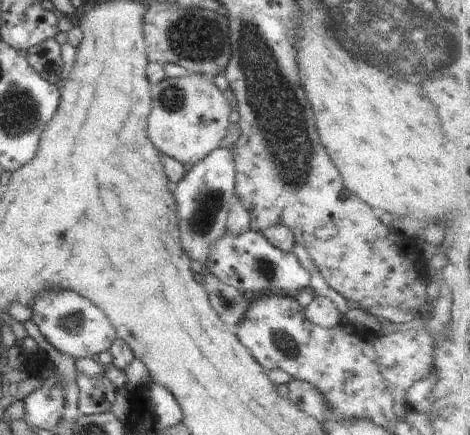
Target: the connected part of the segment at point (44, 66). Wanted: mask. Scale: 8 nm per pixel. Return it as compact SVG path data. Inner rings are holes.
M56 39L44 40L38 46L32 46L25 52L28 64L34 68L36 72L44 80L55 84L60 79L60 74L64 68L60 46Z

